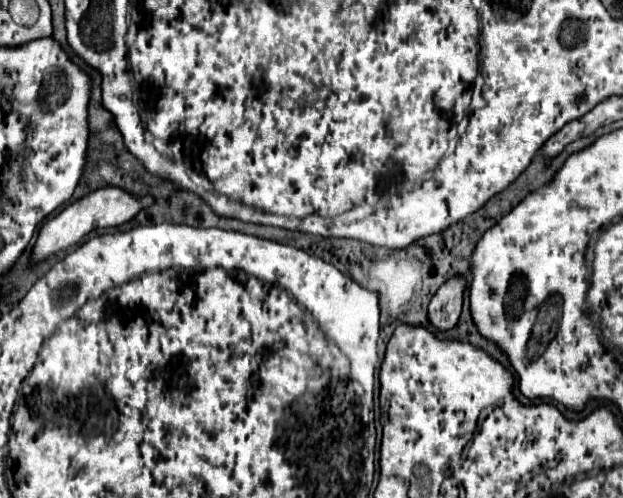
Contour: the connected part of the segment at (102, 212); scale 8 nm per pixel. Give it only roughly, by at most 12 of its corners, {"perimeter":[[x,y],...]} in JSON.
{"perimeter":[[116,186],[48,220],[34,260],[78,244],[94,228],[126,224],[152,206]]}

